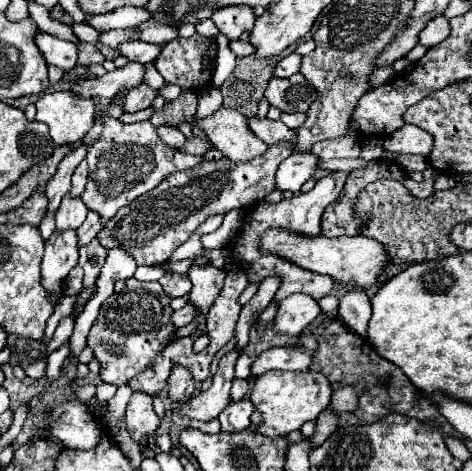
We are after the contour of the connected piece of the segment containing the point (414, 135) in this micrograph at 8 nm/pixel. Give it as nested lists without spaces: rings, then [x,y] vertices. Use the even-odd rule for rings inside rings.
[[[404,124],[396,132],[392,132],[392,136],[384,138],[384,148],[398,156],[400,154],[428,156],[428,152],[432,150],[432,136],[418,126]]]

